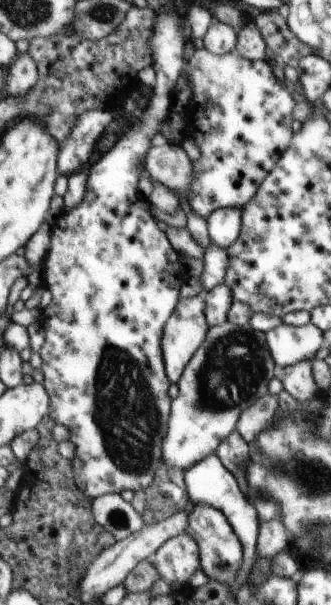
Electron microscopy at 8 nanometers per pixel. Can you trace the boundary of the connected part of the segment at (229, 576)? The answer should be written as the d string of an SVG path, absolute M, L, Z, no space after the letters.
M193 505L189 526L185 533L191 533L201 548L201 569L205 575L223 584L232 585L243 562L244 546L225 514L211 506Z

